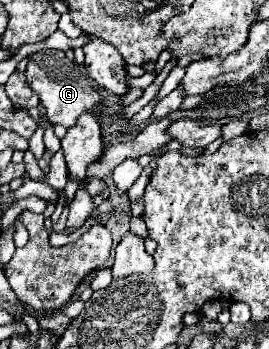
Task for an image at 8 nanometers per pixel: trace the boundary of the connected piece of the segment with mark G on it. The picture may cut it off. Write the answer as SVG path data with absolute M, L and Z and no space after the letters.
M43 49L35 55L31 55L29 65L27 65L27 79L29 79L29 85L33 87L33 91L39 95L41 103L45 105L49 121L55 125L63 125L69 129L77 123L79 115L83 115L83 113L91 113L97 117L97 121L105 121L107 125L119 121L119 117L117 117L119 113L107 109L105 95L97 93L93 79L89 75L83 77L83 67L77 67L73 61L69 61L63 51Z

